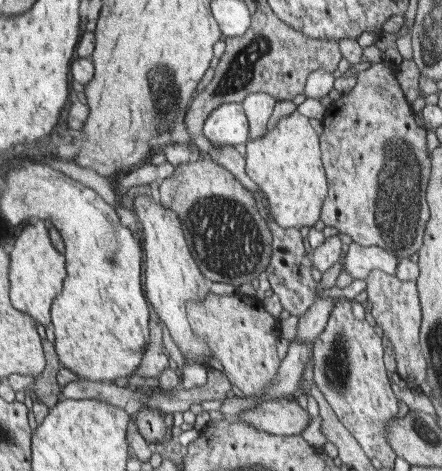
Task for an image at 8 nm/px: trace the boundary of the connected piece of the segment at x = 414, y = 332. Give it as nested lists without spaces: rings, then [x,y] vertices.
[[[376,270],[368,274],[366,291],[368,302],[366,308],[373,315],[378,326],[382,327],[383,335],[388,337],[390,345],[396,354],[397,372],[406,381],[408,388],[425,390],[426,359],[422,355],[420,345],[420,328],[422,321],[421,303],[419,301],[417,285],[414,281],[403,281],[395,275],[389,275]]]

